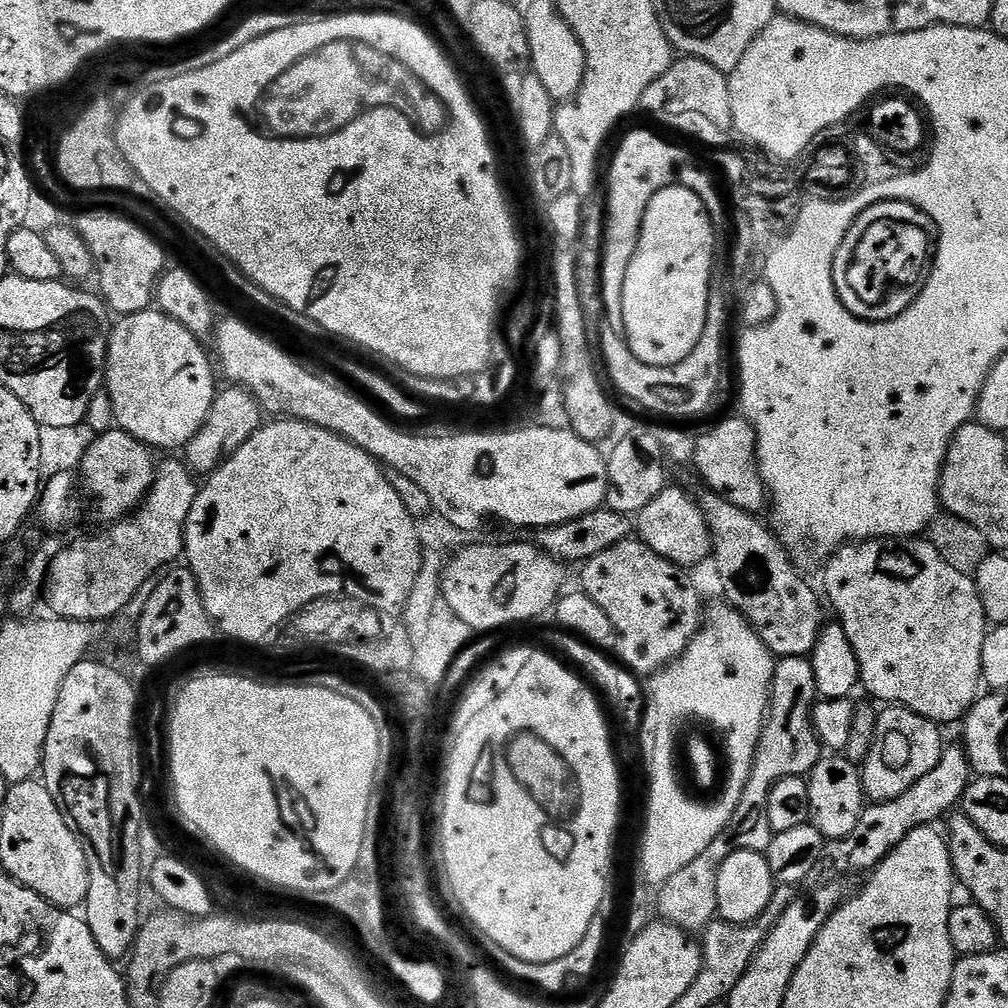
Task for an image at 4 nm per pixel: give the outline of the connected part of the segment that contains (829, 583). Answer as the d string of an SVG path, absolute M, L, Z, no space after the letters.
M877 538L874 540L858 540L855 542L849 542L836 549L835 552L831 553L827 557L828 565L824 568L824 592L823 595L826 597L828 595L827 603L830 605L832 603L832 608L836 611L835 619L839 622L840 625L846 630L846 638L850 638L850 646L854 646L854 654L858 658L858 666L860 667L860 682L863 688L863 691L868 691L870 695L877 696L872 697L877 701L885 700L883 703L888 706L899 706L901 708L908 708L912 712L916 712L922 718L927 720L933 720L935 724L941 726L947 726L947 724L952 724L955 722L963 721L964 717L967 716L968 712L972 709L973 704L976 703L978 697L982 692L982 677L980 671L982 670L982 646L984 645L984 640L988 636L990 631L990 621L988 615L982 610L982 602L978 598L978 590L976 589L975 579L971 575L962 573L959 570L954 570L954 567L950 566L949 562L946 562L945 558L942 558L942 554L938 552L935 546L932 544L928 538Z

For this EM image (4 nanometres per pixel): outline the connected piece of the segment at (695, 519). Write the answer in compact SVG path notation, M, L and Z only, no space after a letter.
M666 486L650 506L646 506L634 520L638 538L654 554L666 558L672 564L678 564L685 570L692 570L695 564L706 561L712 555L712 535L699 503L692 500L680 488Z

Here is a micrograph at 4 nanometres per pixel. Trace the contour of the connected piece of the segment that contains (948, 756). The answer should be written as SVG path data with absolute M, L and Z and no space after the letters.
M949 743L938 766L934 766L934 770L926 774L926 778L918 778L918 782L914 782L914 786L910 786L910 790L906 790L906 794L898 798L869 803L860 816L858 826L854 826L854 830L850 830L846 838L827 841L822 850L823 867L832 868L836 876L852 876L855 872L871 873L877 864L882 863L896 849L898 842L902 842L902 838L910 834L910 830L940 822L936 820L943 821L953 811L951 808L963 801L964 792L973 779L968 753L959 743Z

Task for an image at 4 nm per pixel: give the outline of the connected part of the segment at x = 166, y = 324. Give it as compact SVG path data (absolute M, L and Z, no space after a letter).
M159 310L136 312L119 323L108 337L106 369L106 391L116 411L115 423L149 449L183 449L206 422L216 397L213 361L210 356L208 361L197 336Z

